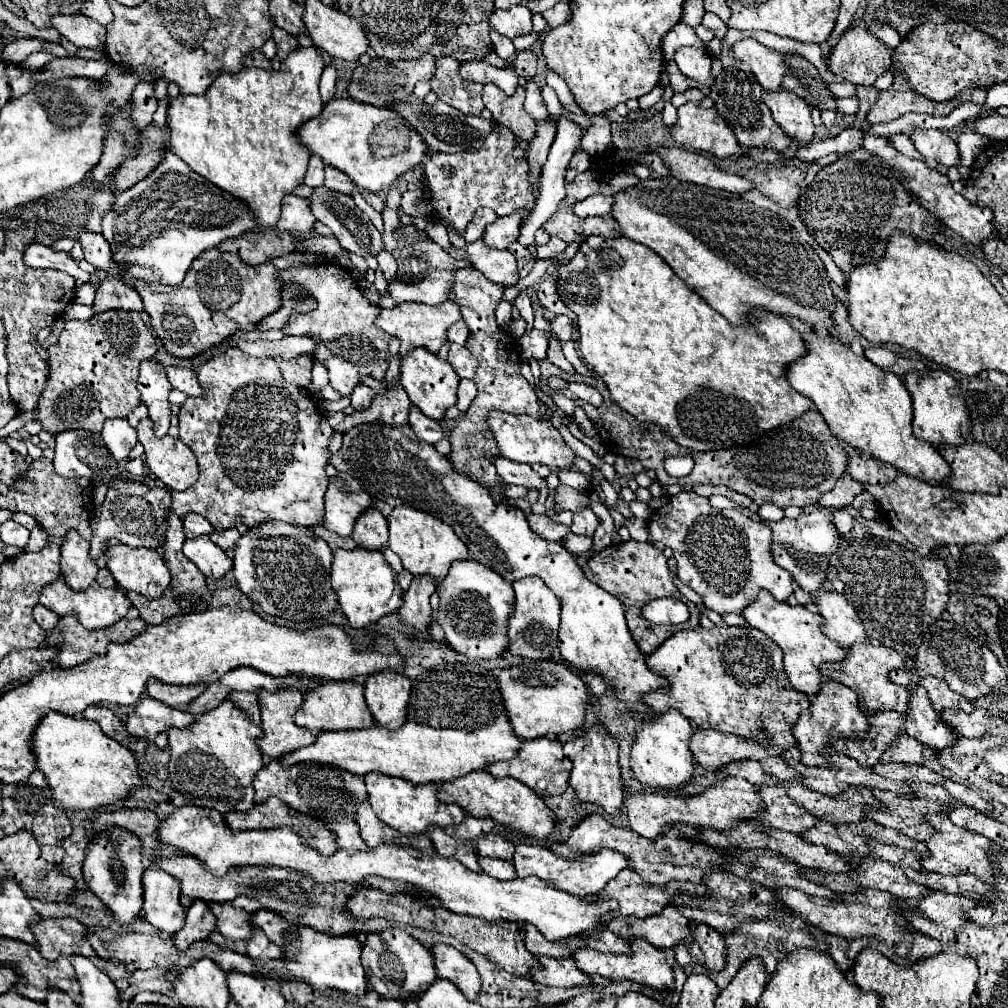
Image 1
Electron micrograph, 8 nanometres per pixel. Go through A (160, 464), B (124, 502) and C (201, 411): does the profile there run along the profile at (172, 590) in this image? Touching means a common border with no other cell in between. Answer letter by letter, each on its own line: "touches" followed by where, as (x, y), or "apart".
A: apart
B: touches (166, 527)
C: touches (176, 514)

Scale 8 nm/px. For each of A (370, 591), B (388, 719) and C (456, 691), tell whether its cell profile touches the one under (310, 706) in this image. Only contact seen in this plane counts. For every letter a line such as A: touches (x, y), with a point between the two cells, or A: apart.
A: apart
B: touches (367, 705)
C: touches (345, 730)

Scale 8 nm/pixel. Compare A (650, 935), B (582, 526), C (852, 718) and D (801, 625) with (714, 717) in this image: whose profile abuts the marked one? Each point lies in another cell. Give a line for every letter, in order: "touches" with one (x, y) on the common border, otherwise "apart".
A: apart
B: apart
C: touches (797, 720)
D: touches (783, 659)

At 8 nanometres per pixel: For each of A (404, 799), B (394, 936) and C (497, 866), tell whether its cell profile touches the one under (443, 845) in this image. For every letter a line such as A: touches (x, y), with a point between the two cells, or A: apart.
A: touches (434, 826)
B: apart
C: touches (479, 864)

